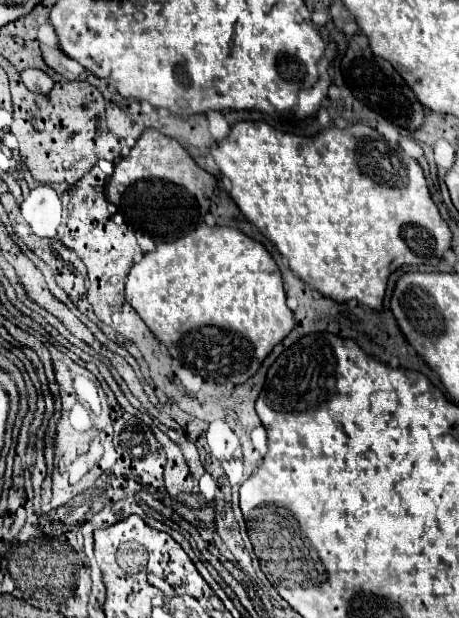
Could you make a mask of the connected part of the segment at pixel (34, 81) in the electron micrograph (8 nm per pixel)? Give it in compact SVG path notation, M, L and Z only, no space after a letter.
M25 69L25 71L21 71L21 81L25 83L25 87L27 89L31 89L31 91L35 91L35 93L49 93L51 91L51 87L53 87L53 79L47 75L47 73L43 73L41 69Z

